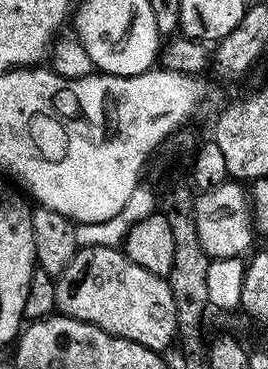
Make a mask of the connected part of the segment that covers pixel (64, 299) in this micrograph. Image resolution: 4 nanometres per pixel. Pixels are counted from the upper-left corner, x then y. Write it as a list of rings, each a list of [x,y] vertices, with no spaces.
[[[80,247],[55,283],[55,307],[62,315],[84,320],[114,336],[129,338],[146,348],[164,350],[181,332],[179,307],[170,279],[141,270],[118,247]]]

